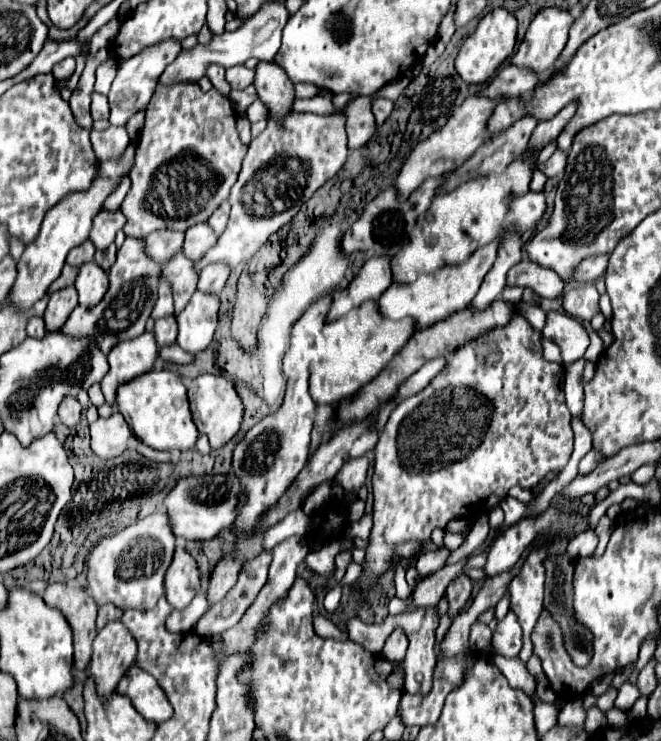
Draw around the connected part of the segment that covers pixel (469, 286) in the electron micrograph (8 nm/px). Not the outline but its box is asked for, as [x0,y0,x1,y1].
[378,237,500,329]

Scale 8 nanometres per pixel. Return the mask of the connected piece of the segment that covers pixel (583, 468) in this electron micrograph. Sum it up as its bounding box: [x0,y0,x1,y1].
[578,451,598,475]

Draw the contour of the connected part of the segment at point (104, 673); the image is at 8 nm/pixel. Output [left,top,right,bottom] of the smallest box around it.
[90,621,136,695]

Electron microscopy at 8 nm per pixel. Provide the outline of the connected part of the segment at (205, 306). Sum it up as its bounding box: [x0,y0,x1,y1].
[176,291,220,355]

